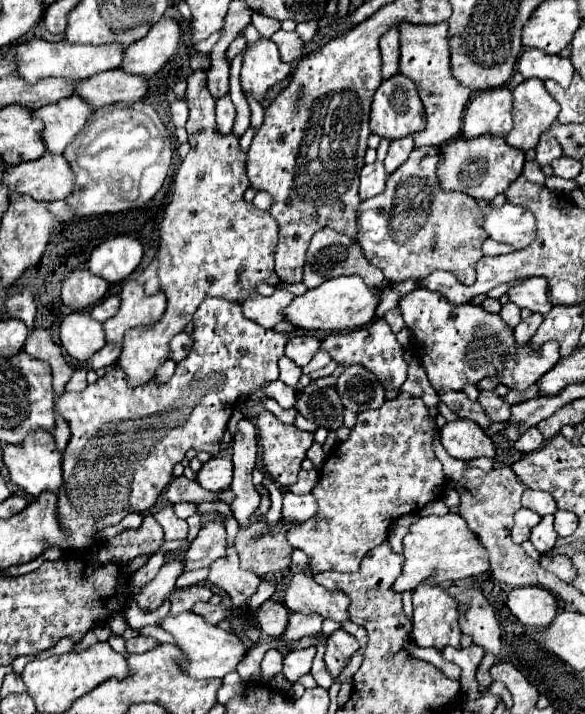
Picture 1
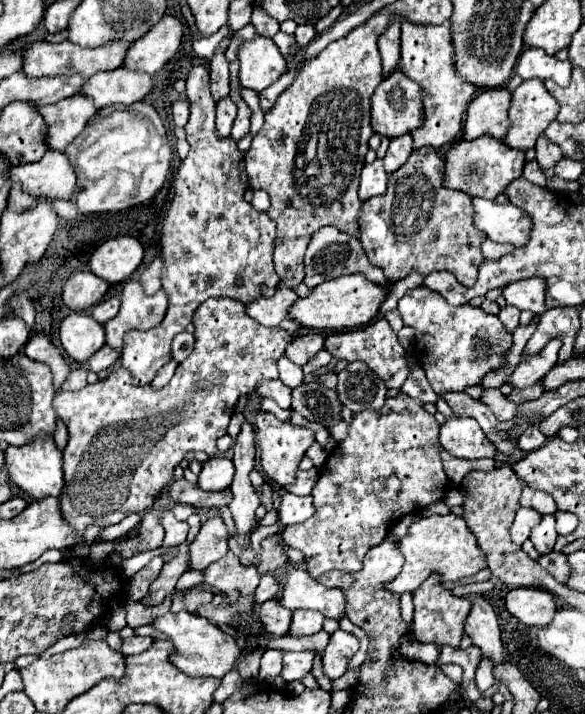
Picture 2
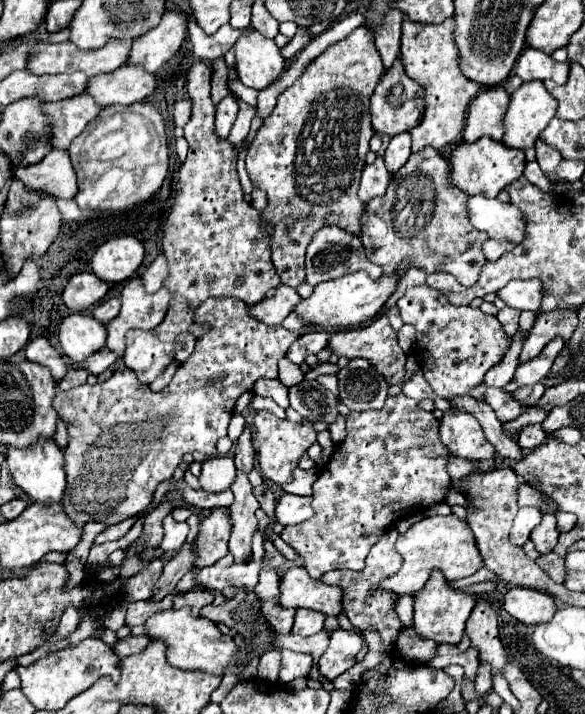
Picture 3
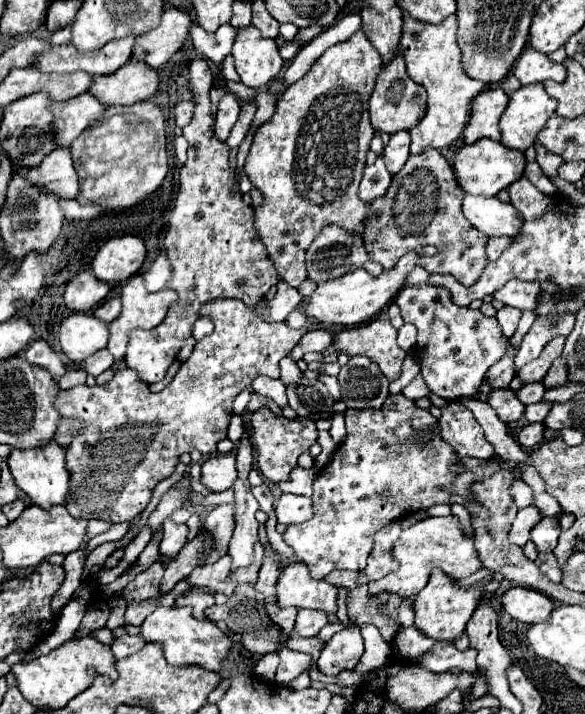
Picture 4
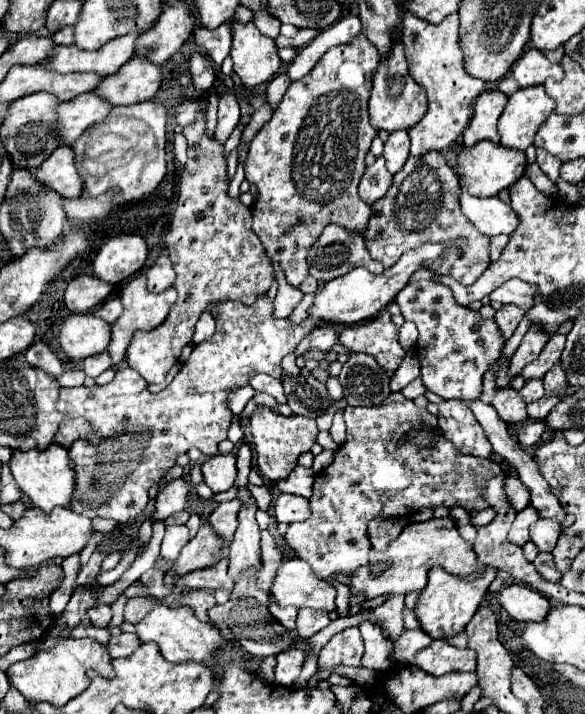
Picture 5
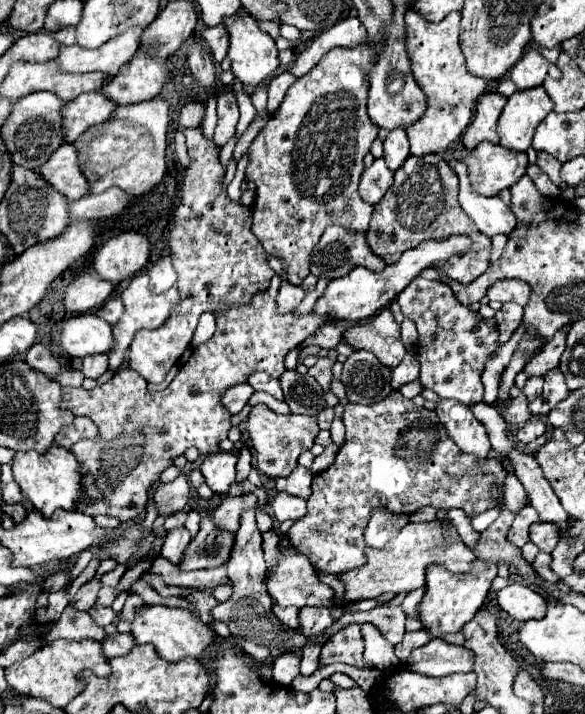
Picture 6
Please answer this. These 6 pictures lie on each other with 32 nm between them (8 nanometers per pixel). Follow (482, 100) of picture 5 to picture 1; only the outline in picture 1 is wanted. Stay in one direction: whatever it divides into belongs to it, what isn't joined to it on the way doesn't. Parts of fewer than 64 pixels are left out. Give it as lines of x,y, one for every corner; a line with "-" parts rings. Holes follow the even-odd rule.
510,88
484,90
472,98
466,108
462,136
476,138
482,134
508,134
512,130
512,92

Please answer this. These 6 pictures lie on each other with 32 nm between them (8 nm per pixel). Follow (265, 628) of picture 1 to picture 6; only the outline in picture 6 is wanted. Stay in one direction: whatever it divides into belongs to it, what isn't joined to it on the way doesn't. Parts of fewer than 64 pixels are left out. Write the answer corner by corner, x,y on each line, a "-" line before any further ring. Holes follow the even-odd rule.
272,604
272,612
278,616
278,620
282,624
286,624
288,628
298,628
298,610
294,606
282,608
278,604

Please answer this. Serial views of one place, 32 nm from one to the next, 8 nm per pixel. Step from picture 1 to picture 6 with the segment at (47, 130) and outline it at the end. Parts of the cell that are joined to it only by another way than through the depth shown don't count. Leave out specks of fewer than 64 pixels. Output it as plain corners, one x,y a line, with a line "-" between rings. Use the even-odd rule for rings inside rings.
86,92
74,98
72,102
64,102
60,116
64,122
64,138
72,144
82,132
92,128
94,124
102,124
110,118
116,104
100,92

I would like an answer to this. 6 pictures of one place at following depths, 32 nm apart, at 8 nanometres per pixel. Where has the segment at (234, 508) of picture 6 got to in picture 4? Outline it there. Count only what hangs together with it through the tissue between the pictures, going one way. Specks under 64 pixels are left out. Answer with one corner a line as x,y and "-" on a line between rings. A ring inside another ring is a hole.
234,504
216,506
202,522
202,530
212,538
212,550
208,552
206,564
214,564
228,550
228,542
230,542
232,530
234,530
232,508
234,508

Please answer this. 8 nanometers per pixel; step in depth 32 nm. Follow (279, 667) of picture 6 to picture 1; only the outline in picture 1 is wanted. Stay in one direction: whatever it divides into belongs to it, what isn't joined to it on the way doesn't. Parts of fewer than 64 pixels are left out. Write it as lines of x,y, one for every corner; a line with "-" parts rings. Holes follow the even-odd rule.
314,646
290,652
290,654
284,658
284,668
282,668
284,676
286,676
290,682
296,682
300,676
308,674
308,672
310,672
310,666
312,666
314,654
316,654
316,648
314,648

